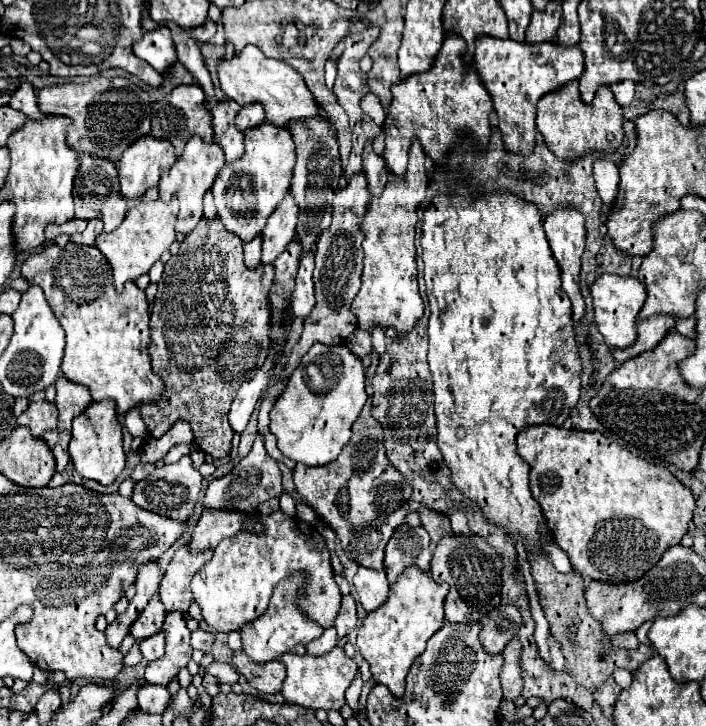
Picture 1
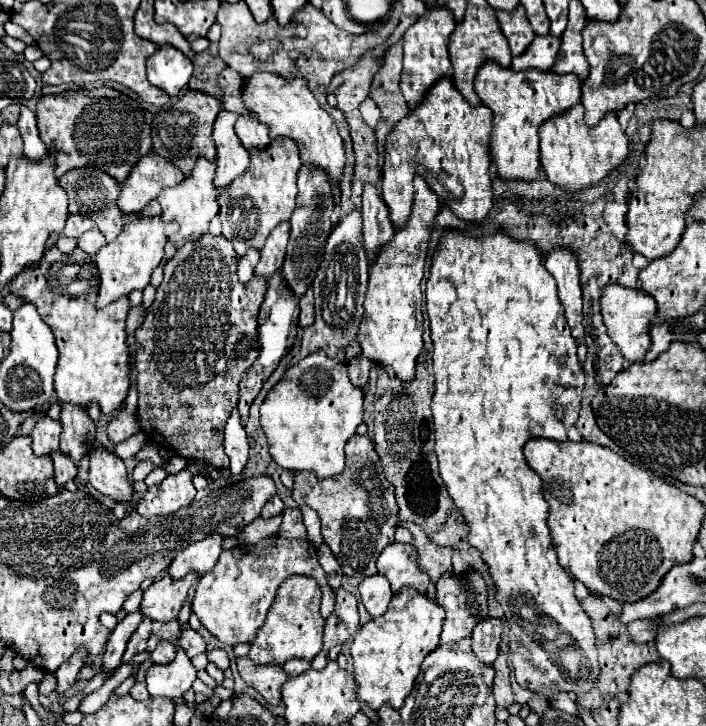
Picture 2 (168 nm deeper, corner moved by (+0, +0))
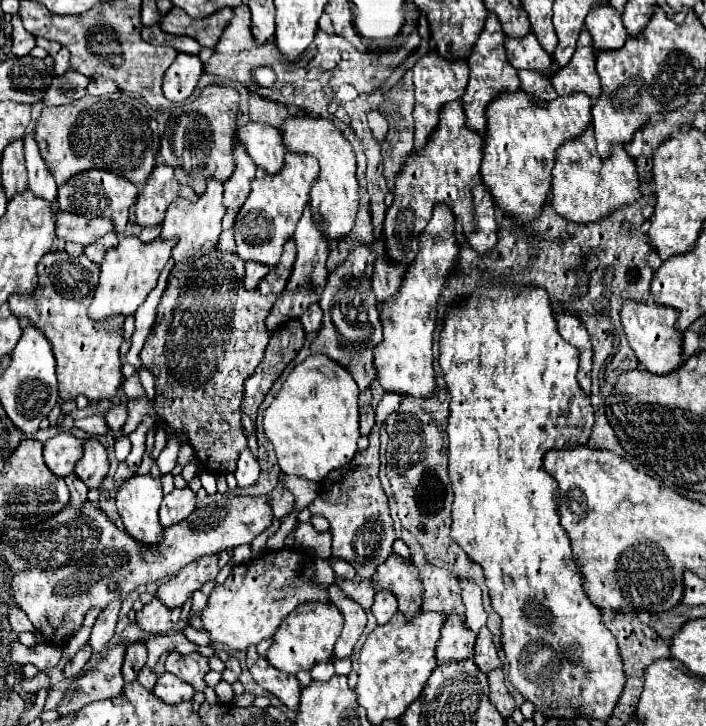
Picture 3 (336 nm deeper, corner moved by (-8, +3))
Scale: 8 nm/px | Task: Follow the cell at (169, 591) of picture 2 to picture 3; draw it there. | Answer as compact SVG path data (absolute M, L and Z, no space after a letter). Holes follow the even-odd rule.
M159 599L143 605L143 609L137 613L137 625L147 633L161 633L165 635L169 629L173 629L179 623L181 609L167 609Z

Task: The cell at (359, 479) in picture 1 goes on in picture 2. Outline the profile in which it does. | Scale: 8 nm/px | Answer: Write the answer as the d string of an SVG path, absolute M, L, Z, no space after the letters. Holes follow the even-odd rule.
M355 434L349 438L347 462L341 474L321 480L311 472L297 472L291 494L297 504L309 504L319 514L323 540L333 550L347 576L377 574L375 560L379 552L393 542L399 516L395 488L385 478L381 460L367 434Z

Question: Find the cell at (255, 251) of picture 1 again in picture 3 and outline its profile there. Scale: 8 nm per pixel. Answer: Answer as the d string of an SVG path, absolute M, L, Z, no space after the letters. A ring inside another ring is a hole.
M245 263L245 277L243 277L243 287L245 289L257 289L261 277L265 277L265 273L269 273L269 269L261 263Z

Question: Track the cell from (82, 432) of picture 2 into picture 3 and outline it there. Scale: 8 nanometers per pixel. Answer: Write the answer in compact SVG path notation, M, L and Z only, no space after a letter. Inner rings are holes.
M91 439L83 445L83 459L75 467L75 475L89 487L89 489L101 489L101 481L105 479L109 471L109 461L105 447Z

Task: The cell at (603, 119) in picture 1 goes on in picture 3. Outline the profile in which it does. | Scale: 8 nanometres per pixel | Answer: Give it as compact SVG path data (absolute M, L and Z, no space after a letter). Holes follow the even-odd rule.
M589 127L581 137L567 141L557 149L557 163L553 167L553 199L551 205L559 217L571 223L587 225L609 217L615 209L631 205L643 197L637 181L633 159L621 145L613 145L611 157L601 159L595 153L593 129Z

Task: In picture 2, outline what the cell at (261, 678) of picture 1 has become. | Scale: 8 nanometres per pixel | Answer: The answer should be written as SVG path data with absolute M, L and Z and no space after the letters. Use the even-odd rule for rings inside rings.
M247 656L237 658L237 670L241 678L253 686L269 704L281 702L281 686L287 680L287 672L283 668L261 668L253 664Z

